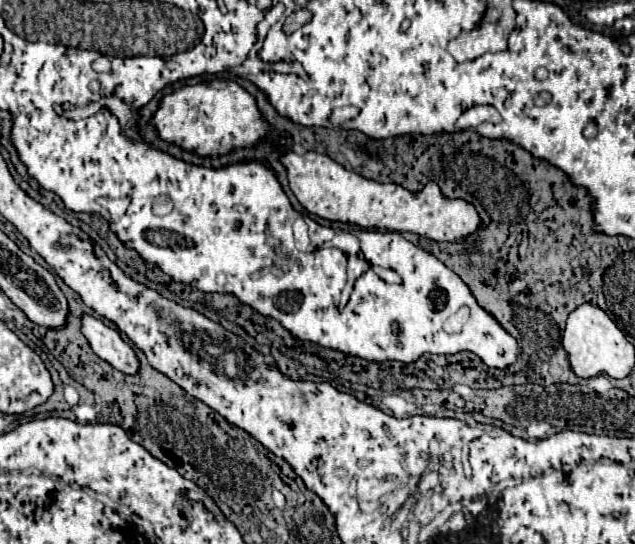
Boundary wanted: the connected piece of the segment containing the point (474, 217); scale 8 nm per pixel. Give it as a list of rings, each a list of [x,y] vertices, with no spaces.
[[[275,145],[275,149],[283,151],[279,155],[279,161],[287,169],[289,187],[291,187],[293,195],[297,197],[297,201],[309,213],[319,215],[323,219],[351,223],[351,225],[359,225],[363,229],[381,229],[381,231],[397,231],[397,233],[409,231],[409,233],[417,233],[417,235],[421,235],[425,239],[431,239],[431,241],[453,241],[453,243],[465,243],[471,233],[485,227],[481,223],[481,217],[479,217],[475,205],[471,205],[465,199],[445,197],[435,181],[429,181],[427,189],[423,189],[419,193],[413,193],[413,191],[409,191],[409,189],[405,189],[401,185],[395,185],[395,183],[375,183],[375,181],[369,181],[365,177],[359,177],[357,173],[343,169],[339,163],[335,163],[333,159],[329,159],[327,155],[321,155],[321,153],[295,155],[291,151],[285,151],[281,145]]]

